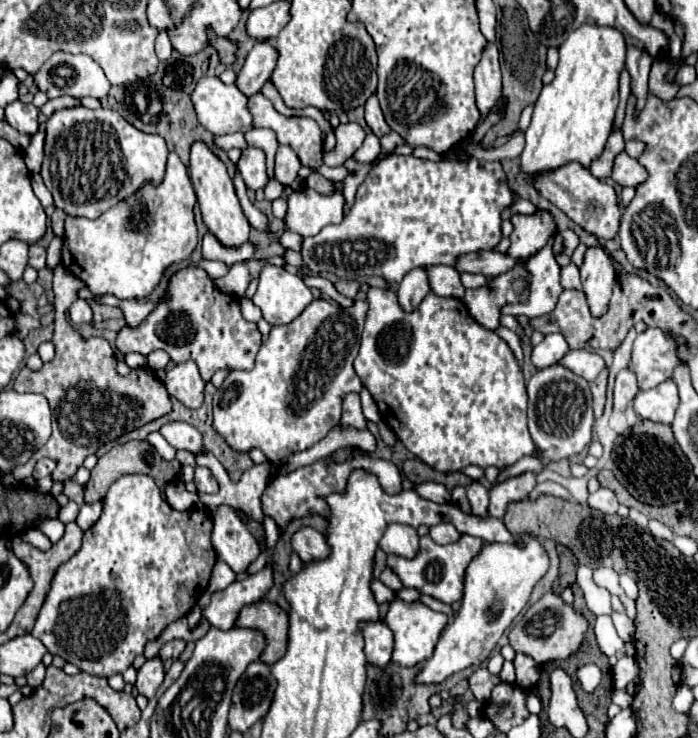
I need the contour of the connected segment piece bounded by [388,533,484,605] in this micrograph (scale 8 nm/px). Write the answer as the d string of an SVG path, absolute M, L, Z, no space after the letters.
M462 533L456 543L450 545L436 545L430 535L424 535L420 539L420 551L414 559L404 559L402 555L388 555L388 565L398 573L404 587L414 587L420 593L426 593L446 605L452 605L462 599L462 579L464 569L470 563L470 559L480 551L482 539L476 539L472 535Z

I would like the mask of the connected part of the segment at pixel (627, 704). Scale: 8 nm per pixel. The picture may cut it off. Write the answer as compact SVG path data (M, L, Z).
M614 691L612 693L612 703L616 703L620 709L632 709L632 695L628 695L626 691Z

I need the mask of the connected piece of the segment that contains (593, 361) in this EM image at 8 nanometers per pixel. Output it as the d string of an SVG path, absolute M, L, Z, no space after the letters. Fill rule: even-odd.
M568 351L560 361L562 367L568 367L572 373L584 377L586 381L594 381L598 373L604 369L604 359L592 351Z

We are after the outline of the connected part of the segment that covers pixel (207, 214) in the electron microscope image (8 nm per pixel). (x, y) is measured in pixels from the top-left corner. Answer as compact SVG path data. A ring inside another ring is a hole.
M194 141L190 147L190 167L188 169L190 169L190 181L196 191L200 211L202 211L202 219L204 219L206 227L210 229L210 233L214 233L218 237L218 241L224 245L246 243L248 233L250 233L250 223L240 207L234 183L228 175L224 161L220 161L220 157L214 155L214 151L204 141Z

